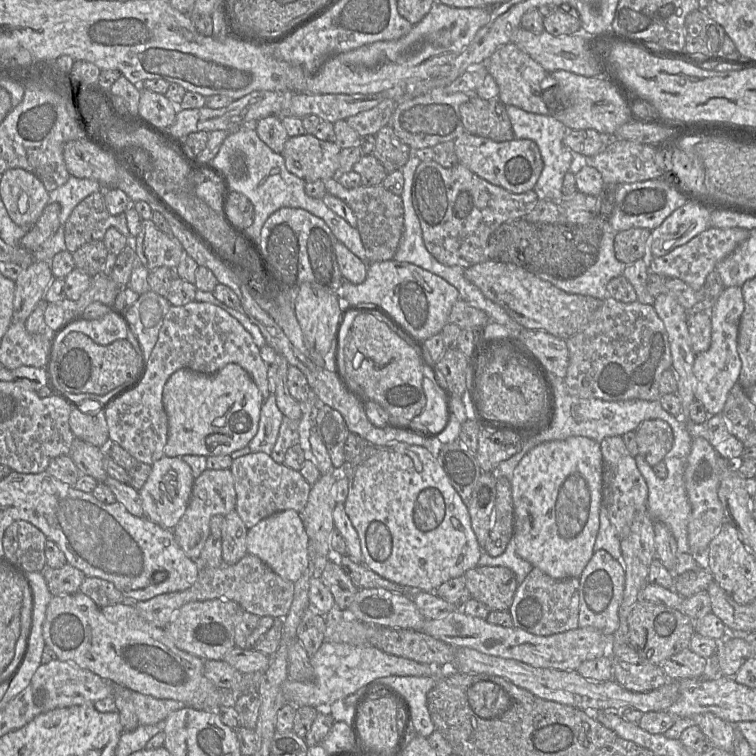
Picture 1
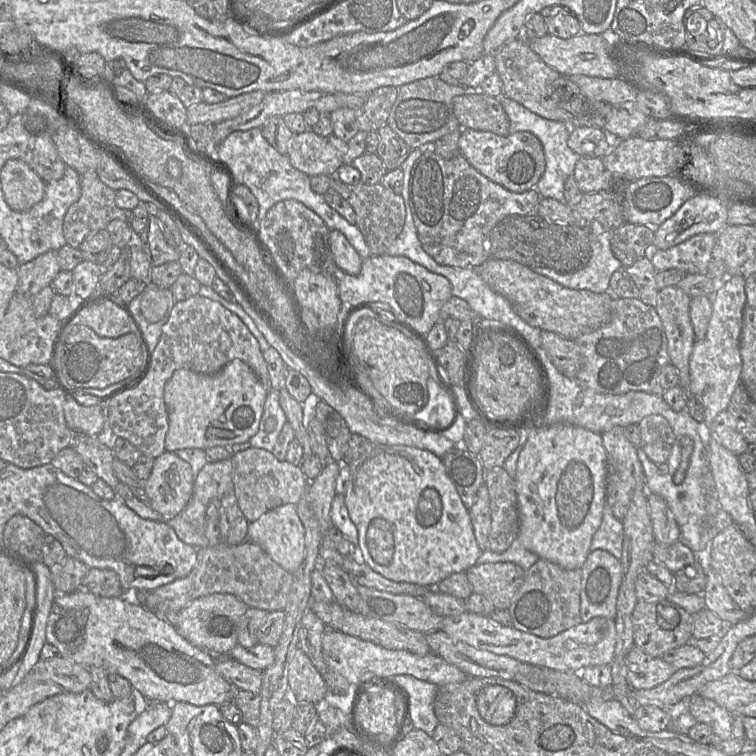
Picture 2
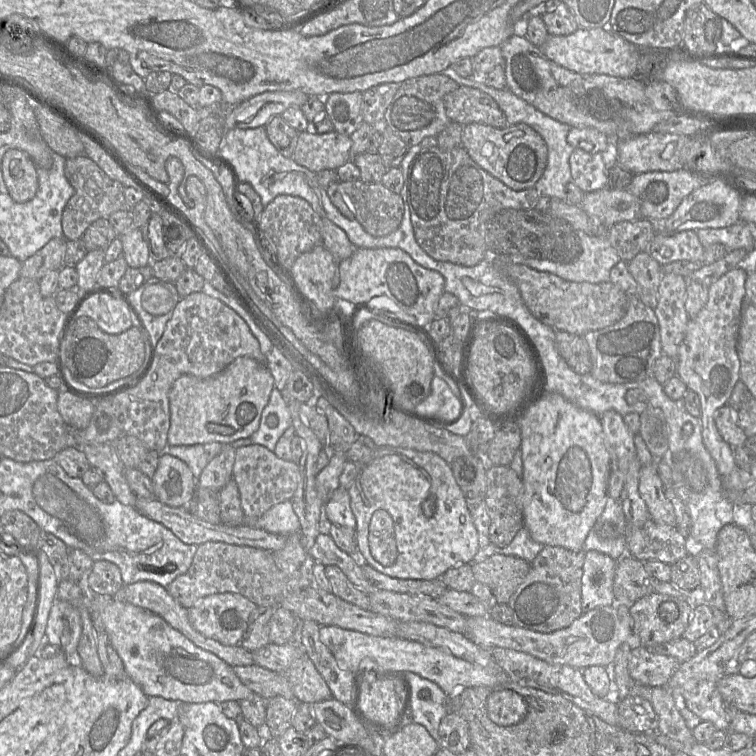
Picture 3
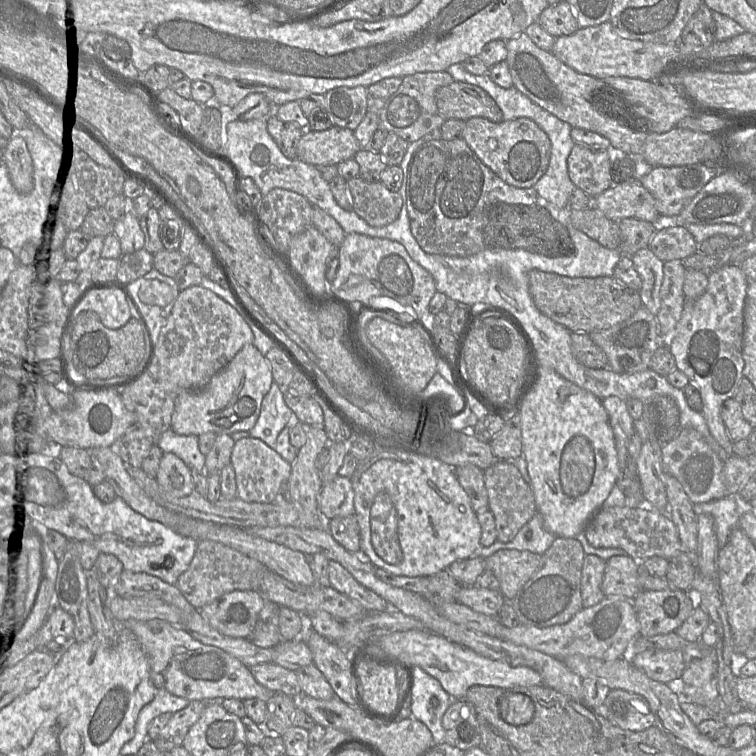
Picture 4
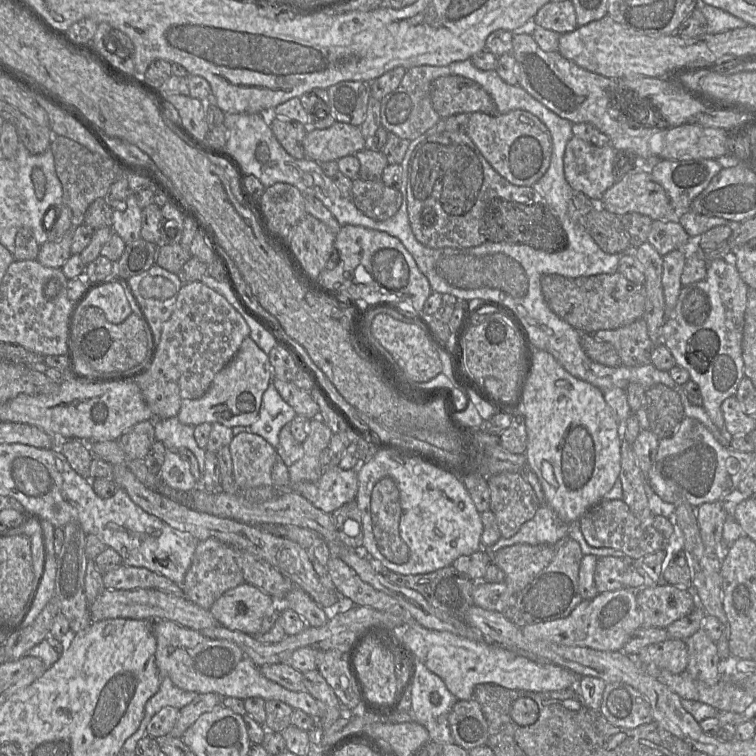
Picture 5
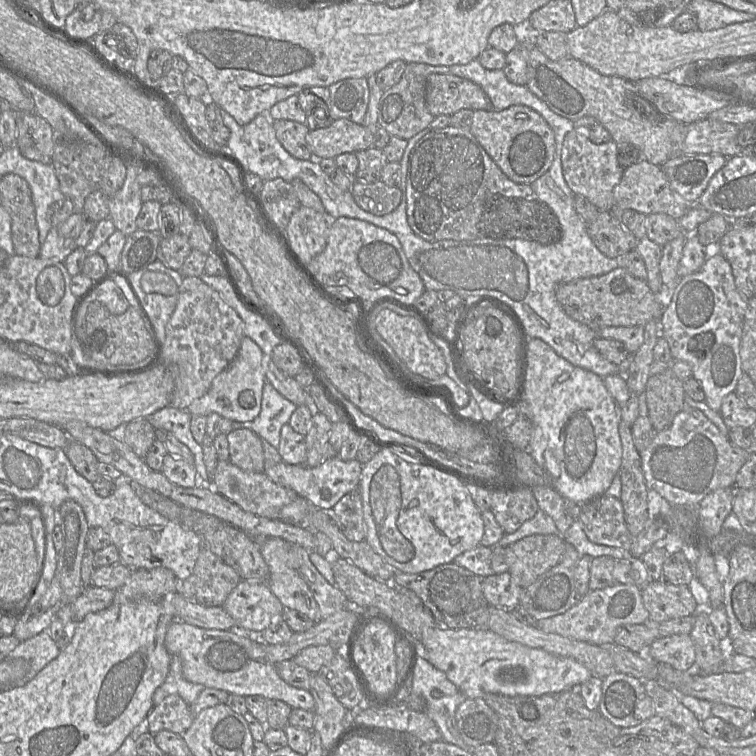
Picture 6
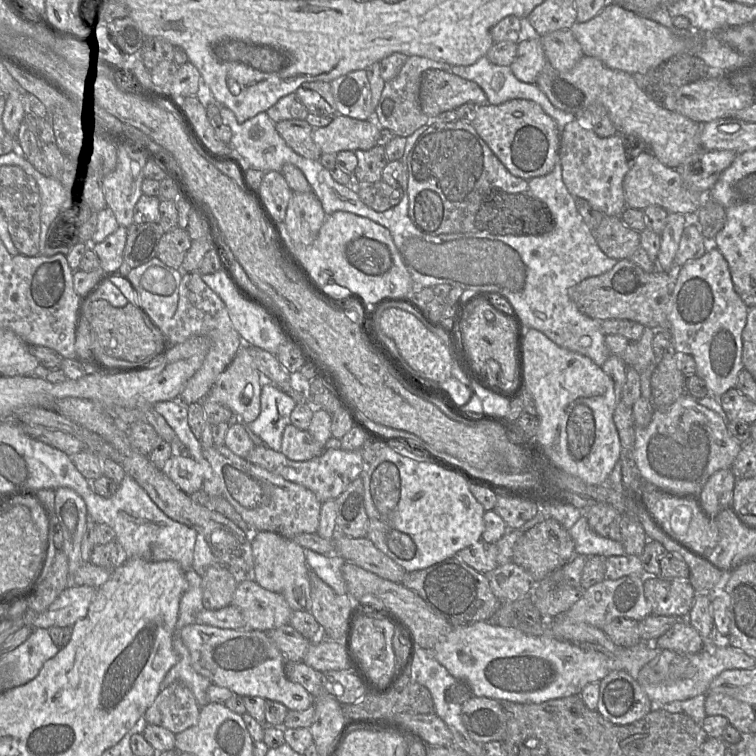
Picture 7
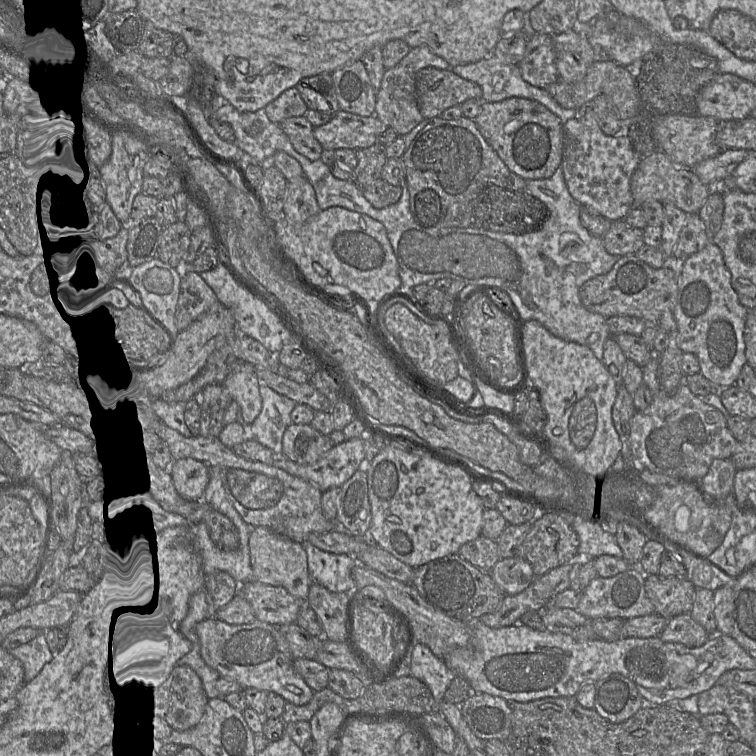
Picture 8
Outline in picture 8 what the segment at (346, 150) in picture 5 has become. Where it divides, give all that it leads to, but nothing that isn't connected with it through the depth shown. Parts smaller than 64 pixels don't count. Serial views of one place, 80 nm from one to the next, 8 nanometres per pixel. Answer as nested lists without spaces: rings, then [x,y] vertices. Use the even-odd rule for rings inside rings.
[[[343,110],[332,115],[329,122],[313,129],[323,149],[363,149],[377,142],[384,124],[375,115],[360,116]]]

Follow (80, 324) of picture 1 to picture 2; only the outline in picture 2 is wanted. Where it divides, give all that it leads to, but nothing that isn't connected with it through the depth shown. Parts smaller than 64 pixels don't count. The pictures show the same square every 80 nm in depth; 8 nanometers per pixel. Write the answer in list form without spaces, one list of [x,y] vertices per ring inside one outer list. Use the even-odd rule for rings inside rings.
[[[110,300],[90,305],[72,320],[72,325],[82,324],[105,338],[118,338],[131,332],[130,314]]]

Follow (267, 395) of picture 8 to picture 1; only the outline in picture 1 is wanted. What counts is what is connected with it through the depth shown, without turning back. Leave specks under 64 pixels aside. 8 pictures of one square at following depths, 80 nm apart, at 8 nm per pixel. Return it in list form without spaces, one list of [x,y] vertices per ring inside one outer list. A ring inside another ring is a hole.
[[[270,393],[261,407],[258,431],[248,444],[251,452],[271,454],[279,434],[283,416],[276,404],[276,395]]]

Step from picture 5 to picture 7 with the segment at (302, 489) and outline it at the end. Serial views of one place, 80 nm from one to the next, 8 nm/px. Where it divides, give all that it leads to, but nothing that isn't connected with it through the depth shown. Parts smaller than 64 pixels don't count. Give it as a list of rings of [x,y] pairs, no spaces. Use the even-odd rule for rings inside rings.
[[[255,446],[248,453],[246,460],[281,476],[285,480],[307,488],[321,503],[327,500],[336,500],[352,481],[361,476],[366,465],[360,450],[346,451],[341,448],[324,449],[319,456],[311,460],[297,462],[288,459],[280,451],[276,452],[268,446]]]

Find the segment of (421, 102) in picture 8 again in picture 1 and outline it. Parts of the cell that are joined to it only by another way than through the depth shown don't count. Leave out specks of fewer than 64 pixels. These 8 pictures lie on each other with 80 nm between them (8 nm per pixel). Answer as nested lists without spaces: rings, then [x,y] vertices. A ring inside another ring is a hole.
[[[472,97],[460,106],[459,111],[465,132],[494,142],[507,142],[515,139],[506,105],[499,98],[484,100]]]

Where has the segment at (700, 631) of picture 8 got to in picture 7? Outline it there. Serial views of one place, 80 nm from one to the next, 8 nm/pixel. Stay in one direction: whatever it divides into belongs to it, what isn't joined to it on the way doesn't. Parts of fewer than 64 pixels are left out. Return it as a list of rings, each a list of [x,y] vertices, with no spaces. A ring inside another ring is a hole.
[[[686,618],[678,621],[653,644],[658,648],[668,649],[679,654],[694,654],[704,647],[701,636]]]

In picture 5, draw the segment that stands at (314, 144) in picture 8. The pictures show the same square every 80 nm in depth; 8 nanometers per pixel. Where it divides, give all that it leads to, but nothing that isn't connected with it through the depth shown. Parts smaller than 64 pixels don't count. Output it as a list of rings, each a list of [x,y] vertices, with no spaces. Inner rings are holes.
[[[275,117],[270,124],[273,134],[285,151],[295,159],[304,159],[303,140],[306,126],[296,120]]]

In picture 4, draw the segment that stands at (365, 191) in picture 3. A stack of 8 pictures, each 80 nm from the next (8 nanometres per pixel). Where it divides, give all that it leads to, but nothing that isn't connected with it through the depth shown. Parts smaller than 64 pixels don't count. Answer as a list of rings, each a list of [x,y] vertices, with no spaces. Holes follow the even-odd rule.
[[[361,177],[347,181],[353,211],[372,227],[394,222],[401,211],[402,197],[381,182],[367,182]]]

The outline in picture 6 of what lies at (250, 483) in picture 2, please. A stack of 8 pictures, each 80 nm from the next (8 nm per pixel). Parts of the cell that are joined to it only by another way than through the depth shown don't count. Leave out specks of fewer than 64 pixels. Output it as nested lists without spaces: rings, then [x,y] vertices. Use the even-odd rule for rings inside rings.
[[[245,428],[227,435],[230,462],[245,472],[264,473],[264,452],[260,437]]]

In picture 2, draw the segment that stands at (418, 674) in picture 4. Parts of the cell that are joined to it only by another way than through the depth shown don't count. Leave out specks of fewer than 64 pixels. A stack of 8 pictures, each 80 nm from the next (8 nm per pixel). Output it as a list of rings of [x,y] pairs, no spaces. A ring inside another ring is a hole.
[[[407,674],[386,677],[408,693],[410,697],[410,716],[414,728],[423,730],[432,736],[439,723],[433,709],[438,686]]]

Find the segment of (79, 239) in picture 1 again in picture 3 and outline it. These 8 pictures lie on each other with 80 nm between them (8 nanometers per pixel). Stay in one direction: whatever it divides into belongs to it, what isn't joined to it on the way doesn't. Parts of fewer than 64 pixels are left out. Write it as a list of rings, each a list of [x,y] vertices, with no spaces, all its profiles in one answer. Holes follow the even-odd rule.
[[[85,154],[67,158],[65,162],[64,174],[71,186],[74,188],[74,194],[64,207],[61,219],[62,231],[66,240],[79,240],[86,229],[100,218],[108,219],[111,214],[117,211],[130,211],[124,196],[124,186],[115,180],[109,178],[106,173]]]

